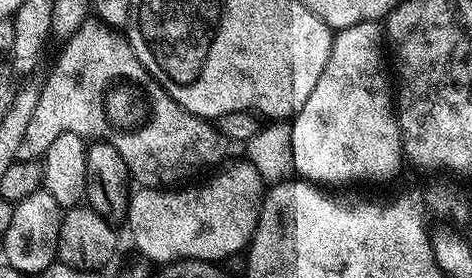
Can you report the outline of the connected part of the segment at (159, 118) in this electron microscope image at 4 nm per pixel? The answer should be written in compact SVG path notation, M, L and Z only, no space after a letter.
M89 18L60 48L47 81L38 89L37 107L17 149L19 159L42 161L61 134L77 134L87 142L104 140L125 158L130 179L145 188L178 185L183 182L178 180L228 159L231 140L212 121L182 108L141 66L122 31Z

